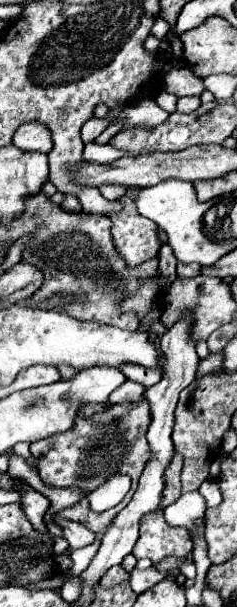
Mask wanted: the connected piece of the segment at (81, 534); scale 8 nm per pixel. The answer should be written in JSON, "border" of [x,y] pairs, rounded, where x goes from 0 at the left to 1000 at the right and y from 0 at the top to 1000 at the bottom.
{"border":[[[249,858],[249,865],[266,868],[266,885],[291,891],[300,904],[342,904],[401,895],[401,878],[367,875],[350,865],[316,858]]]}

